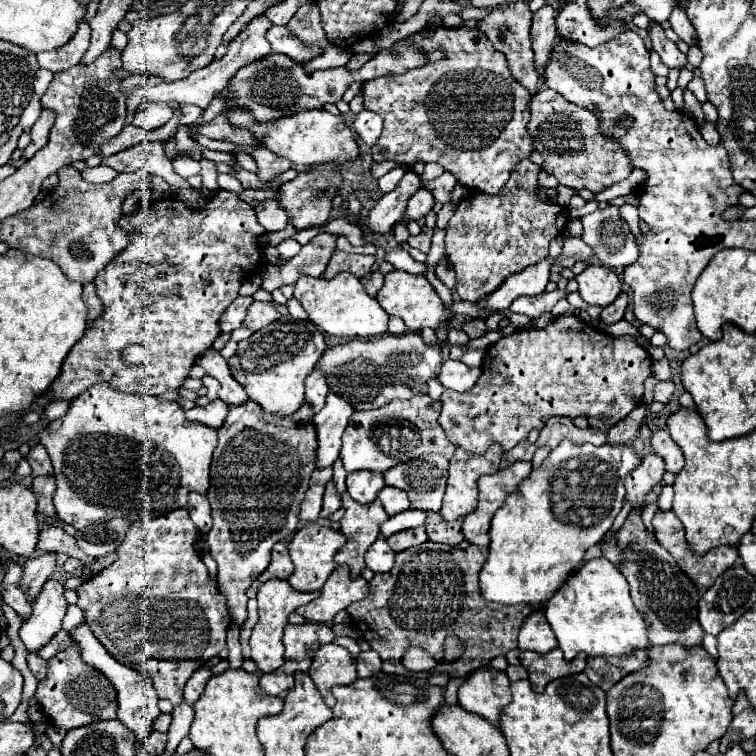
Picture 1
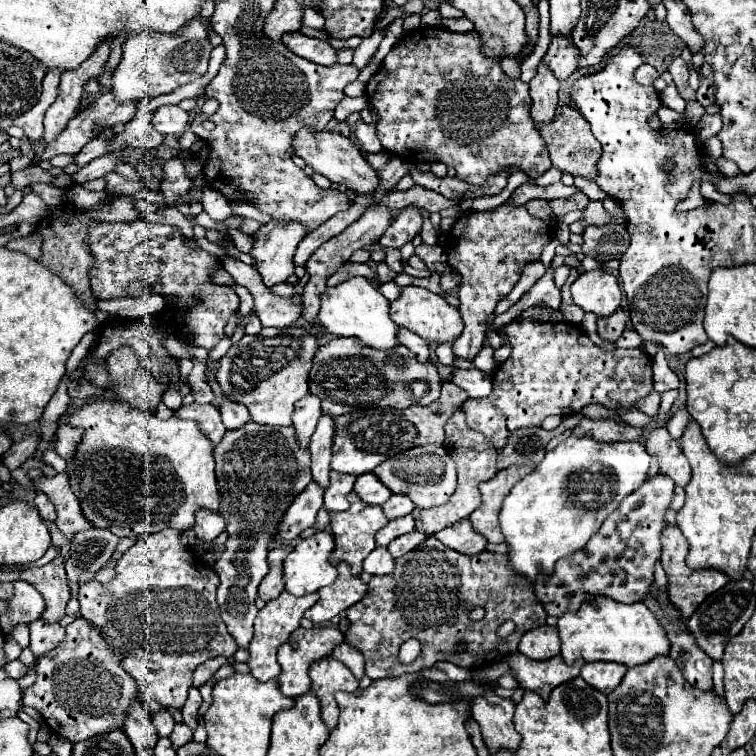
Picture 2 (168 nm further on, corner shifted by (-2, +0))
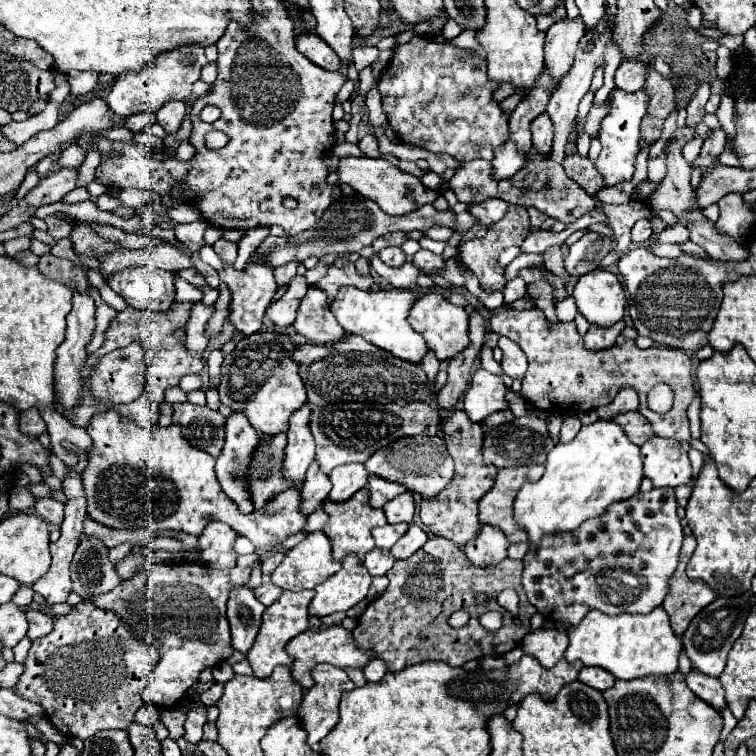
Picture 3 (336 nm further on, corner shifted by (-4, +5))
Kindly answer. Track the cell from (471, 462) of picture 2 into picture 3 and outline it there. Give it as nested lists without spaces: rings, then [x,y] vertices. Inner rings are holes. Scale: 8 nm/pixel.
[[[460,407],[448,409],[442,413],[442,435],[446,441],[446,447],[456,463],[456,475],[446,485],[446,489],[436,497],[426,497],[420,501],[420,519],[428,531],[434,535],[446,537],[454,541],[456,545],[464,547],[470,543],[480,529],[478,521],[478,501],[480,497],[494,485],[498,469],[494,465],[486,465],[482,459],[482,447],[484,447],[484,429],[482,423],[470,421],[466,417],[466,411]]]

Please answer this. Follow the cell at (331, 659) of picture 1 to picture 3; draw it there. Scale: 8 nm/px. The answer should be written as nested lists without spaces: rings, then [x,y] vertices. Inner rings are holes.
[[[318,663],[314,669],[312,669],[312,679],[314,679],[314,687],[308,689],[308,693],[304,695],[302,699],[302,705],[298,709],[298,715],[302,719],[302,725],[304,729],[308,731],[308,743],[314,751],[322,753],[320,751],[320,739],[326,737],[334,725],[338,723],[338,703],[340,703],[340,695],[344,689],[354,689],[356,685],[350,681],[350,677],[346,675],[344,669],[338,669],[330,663]]]

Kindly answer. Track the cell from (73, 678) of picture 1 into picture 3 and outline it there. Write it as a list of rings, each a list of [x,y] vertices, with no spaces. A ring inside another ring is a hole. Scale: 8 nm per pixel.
[[[82,601],[68,615],[54,617],[54,631],[50,635],[32,641],[24,661],[26,671],[14,689],[20,697],[42,705],[52,725],[68,737],[88,739],[102,729],[126,729],[142,705],[140,693],[159,660],[158,640],[151,635],[145,638],[145,642],[134,639],[132,631],[126,629],[112,611],[104,611],[94,607],[90,601]]]

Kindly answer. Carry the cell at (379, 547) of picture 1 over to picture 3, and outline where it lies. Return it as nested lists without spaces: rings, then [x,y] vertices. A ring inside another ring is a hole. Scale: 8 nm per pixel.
[[[372,549],[370,553],[366,553],[366,557],[364,557],[364,567],[368,569],[368,573],[372,575],[372,577],[376,577],[376,575],[386,575],[386,571],[394,565],[394,557],[392,557],[392,553],[390,551],[386,551],[386,549]]]

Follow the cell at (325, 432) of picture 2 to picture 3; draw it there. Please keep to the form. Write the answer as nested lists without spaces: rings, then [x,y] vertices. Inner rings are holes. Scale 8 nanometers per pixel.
[[[314,461],[306,473],[304,487],[302,487],[302,513],[310,515],[324,499],[328,499],[332,485],[326,473],[318,469],[318,461]]]

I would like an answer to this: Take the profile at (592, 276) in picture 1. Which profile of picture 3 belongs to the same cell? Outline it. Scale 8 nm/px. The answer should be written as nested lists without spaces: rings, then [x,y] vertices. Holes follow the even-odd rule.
[[[596,269],[592,273],[586,273],[578,279],[576,287],[574,287],[574,293],[572,297],[576,299],[576,305],[578,305],[578,311],[590,321],[590,323],[596,323],[596,325],[602,325],[602,327],[608,327],[608,325],[614,325],[616,321],[620,321],[624,317],[624,305],[626,305],[626,293],[618,281],[618,277],[606,269]]]

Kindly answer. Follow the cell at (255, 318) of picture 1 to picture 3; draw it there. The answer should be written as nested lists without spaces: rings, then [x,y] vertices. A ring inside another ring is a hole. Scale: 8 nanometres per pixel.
[[[296,275],[290,281],[284,297],[270,303],[270,307],[266,309],[268,319],[278,327],[290,327],[296,321],[296,311],[298,311],[298,305],[302,301],[302,297],[306,295],[306,289],[308,289],[306,279],[302,275]]]

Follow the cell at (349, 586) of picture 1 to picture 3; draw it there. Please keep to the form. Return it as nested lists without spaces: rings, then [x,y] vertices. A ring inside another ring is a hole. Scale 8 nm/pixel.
[[[352,553],[344,557],[342,569],[316,587],[316,597],[310,601],[308,613],[326,617],[336,611],[348,611],[362,601],[370,589],[372,577]]]

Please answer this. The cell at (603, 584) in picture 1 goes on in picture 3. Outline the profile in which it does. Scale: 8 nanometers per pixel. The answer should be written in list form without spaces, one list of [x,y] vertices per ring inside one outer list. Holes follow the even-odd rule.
[[[656,607],[646,615],[606,615],[598,609],[592,609],[572,631],[568,631],[562,621],[554,625],[568,633],[570,645],[564,653],[564,659],[570,663],[582,661],[584,665],[596,665],[610,671],[618,679],[670,675],[678,669],[678,653],[682,649],[682,641],[670,629],[670,619],[662,607]]]

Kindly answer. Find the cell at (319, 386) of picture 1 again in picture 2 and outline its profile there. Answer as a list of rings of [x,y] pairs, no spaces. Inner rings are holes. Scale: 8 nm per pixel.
[[[306,394],[300,402],[296,402],[296,408],[292,414],[296,440],[302,448],[308,448],[310,436],[314,434],[318,420],[320,420],[320,398],[312,398],[312,394]]]

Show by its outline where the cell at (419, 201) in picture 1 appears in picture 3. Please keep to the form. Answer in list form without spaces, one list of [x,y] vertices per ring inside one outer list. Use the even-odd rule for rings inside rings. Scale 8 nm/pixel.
[[[398,231],[398,233],[388,233],[388,235],[378,237],[378,239],[372,243],[372,247],[374,247],[376,251],[380,251],[382,247],[388,247],[388,245],[390,245],[390,247],[402,247],[406,239],[408,239],[408,235],[402,233],[402,231]]]

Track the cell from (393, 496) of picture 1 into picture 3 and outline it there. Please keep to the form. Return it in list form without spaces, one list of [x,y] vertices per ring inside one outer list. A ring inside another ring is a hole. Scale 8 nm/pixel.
[[[402,493],[398,495],[396,499],[388,501],[384,507],[384,513],[386,513],[386,519],[388,523],[412,523],[412,517],[414,517],[414,497],[412,493]]]

